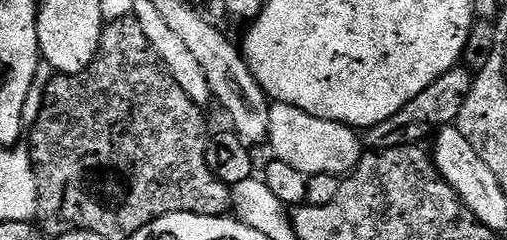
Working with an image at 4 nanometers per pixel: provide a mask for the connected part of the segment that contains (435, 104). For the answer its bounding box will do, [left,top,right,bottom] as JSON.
[361,64,472,152]

